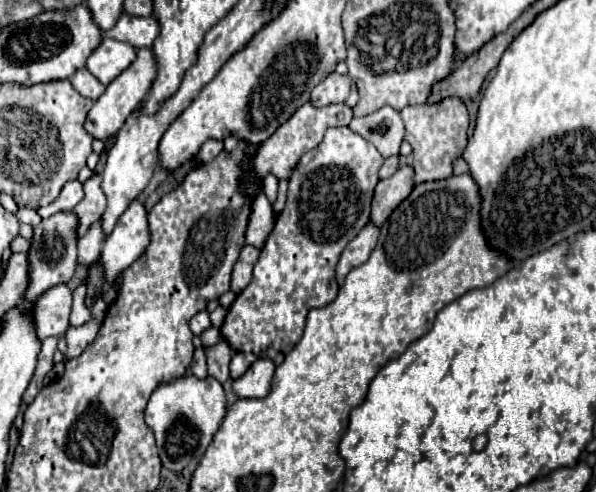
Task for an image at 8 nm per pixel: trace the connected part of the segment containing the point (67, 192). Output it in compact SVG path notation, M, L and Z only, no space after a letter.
M70 181L68 185L64 185L60 195L48 207L40 207L38 209L38 215L46 219L46 217L52 217L56 213L68 213L68 211L72 211L80 203L82 197L84 197L82 183L80 181Z

